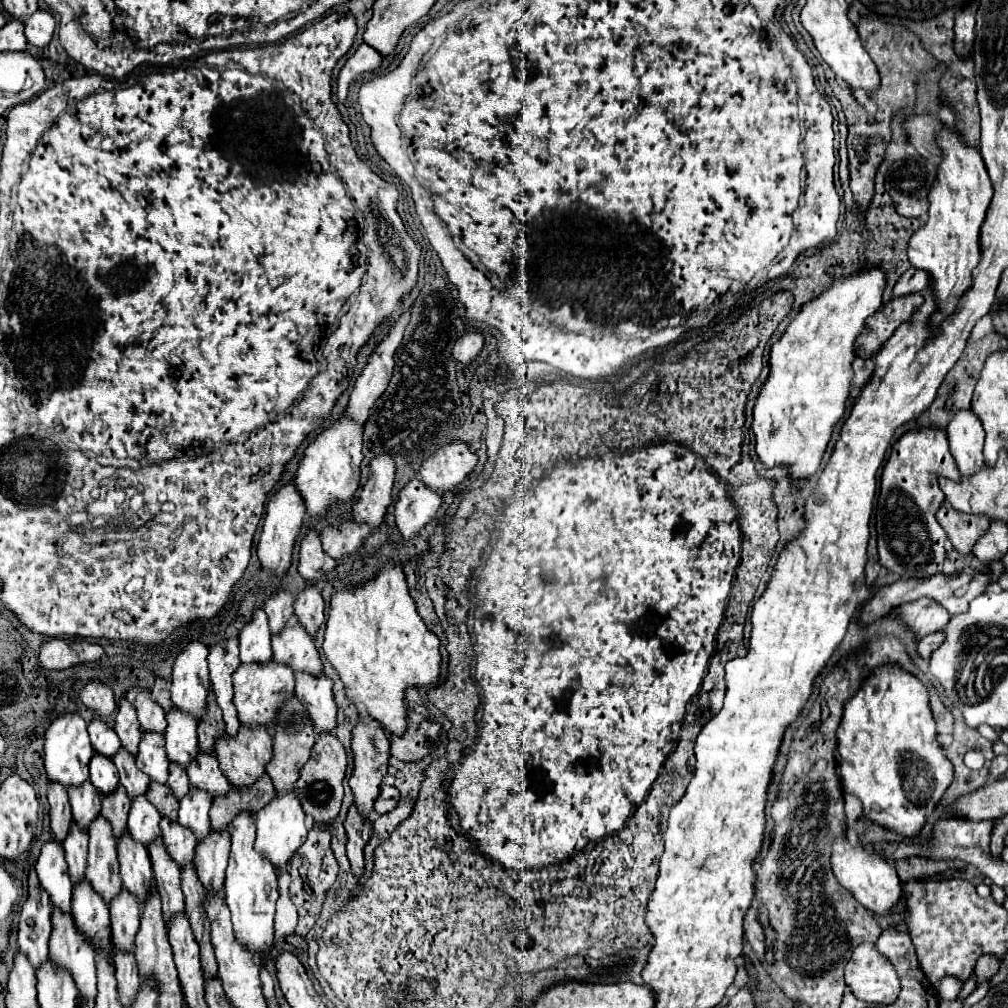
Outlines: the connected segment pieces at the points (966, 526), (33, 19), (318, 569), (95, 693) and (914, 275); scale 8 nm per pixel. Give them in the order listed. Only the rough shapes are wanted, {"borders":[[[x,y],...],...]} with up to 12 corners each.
{"borders":[[[948,503],[936,513],[954,549],[972,553],[988,531],[982,515],[962,515]],[[48,11],[26,19],[26,39],[44,49],[52,41],[56,21]],[[310,531],[302,541],[298,573],[304,581],[326,579],[336,561]],[[88,683],[82,703],[98,717],[116,711],[114,691],[104,683]],[[908,269],[894,285],[892,297],[926,289],[928,275]]]}

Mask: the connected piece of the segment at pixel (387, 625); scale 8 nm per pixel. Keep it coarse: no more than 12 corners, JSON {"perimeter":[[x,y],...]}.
{"perimeter":[[404,571],[334,593],[322,649],[388,737],[440,683]]}

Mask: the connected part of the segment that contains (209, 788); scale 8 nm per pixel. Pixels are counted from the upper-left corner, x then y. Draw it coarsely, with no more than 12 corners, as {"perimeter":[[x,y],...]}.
{"perimeter":[[200,753],[186,769],[190,785],[212,799],[226,795],[218,759]]}

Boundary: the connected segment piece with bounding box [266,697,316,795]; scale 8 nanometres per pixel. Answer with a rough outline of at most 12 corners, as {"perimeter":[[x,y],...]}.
{"perimeter":[[298,699],[286,701],[266,771],[276,795],[294,789],[316,743]]}

